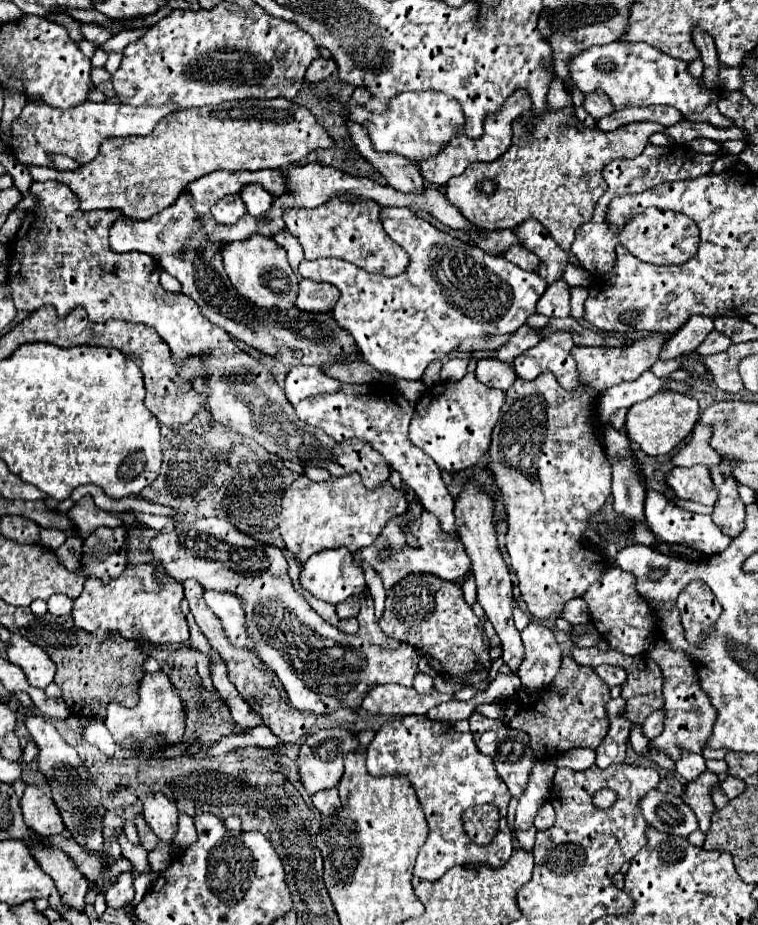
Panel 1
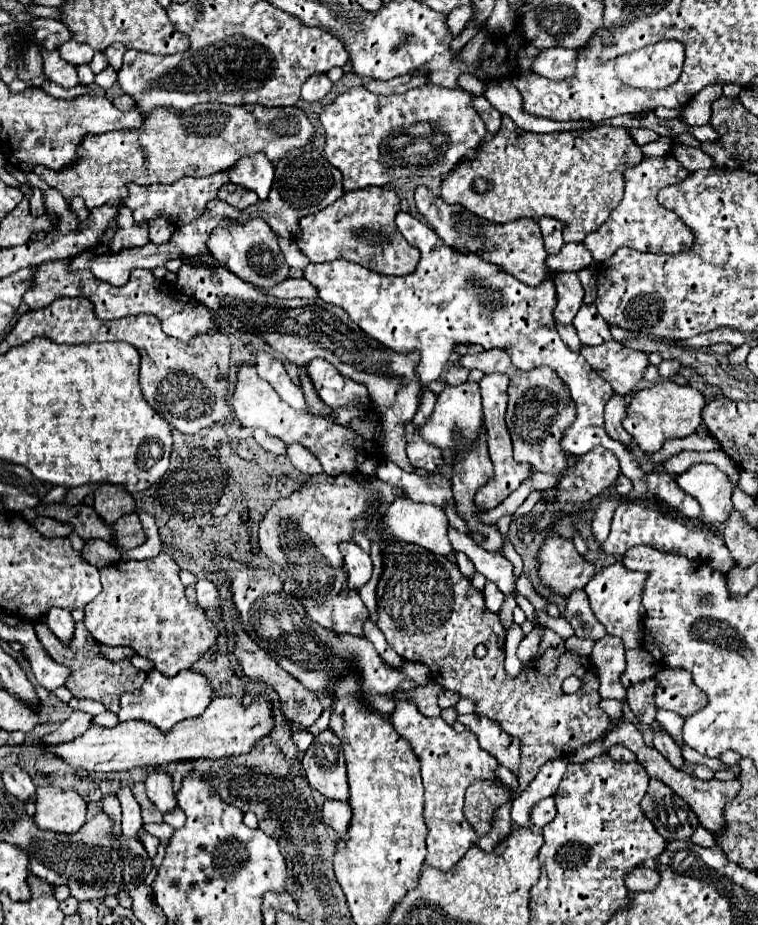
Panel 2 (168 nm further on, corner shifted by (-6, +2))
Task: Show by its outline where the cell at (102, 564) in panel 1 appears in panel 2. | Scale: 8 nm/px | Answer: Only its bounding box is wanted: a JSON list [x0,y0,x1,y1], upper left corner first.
[111,513,145,549]

